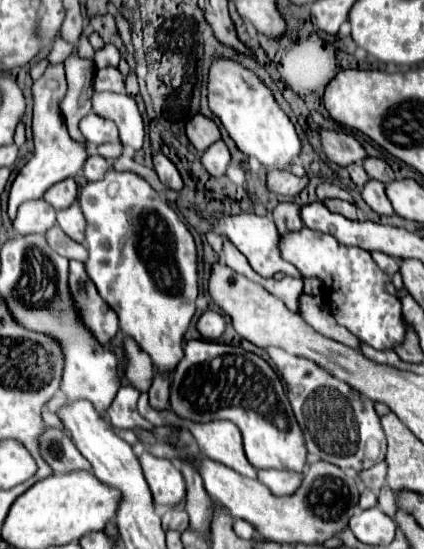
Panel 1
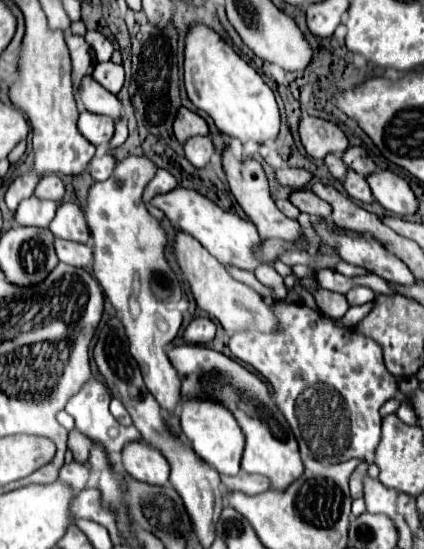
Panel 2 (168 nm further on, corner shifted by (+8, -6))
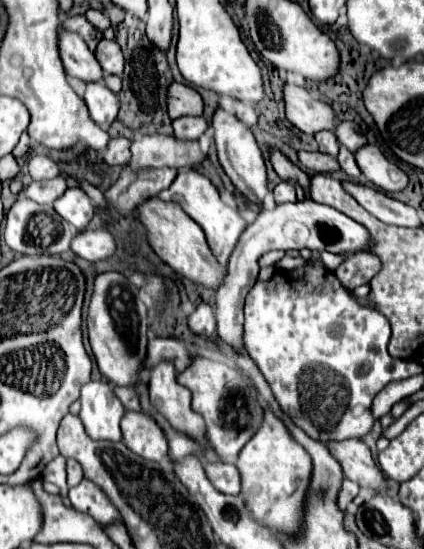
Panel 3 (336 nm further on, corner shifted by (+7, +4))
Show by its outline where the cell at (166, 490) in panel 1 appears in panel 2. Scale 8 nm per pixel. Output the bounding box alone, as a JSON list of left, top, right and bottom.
[121,441,169,485]

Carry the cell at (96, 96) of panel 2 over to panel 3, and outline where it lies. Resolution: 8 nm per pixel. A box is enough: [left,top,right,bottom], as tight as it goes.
[60,29,104,83]

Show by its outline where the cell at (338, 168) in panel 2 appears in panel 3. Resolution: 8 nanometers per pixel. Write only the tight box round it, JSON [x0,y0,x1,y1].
[316,131,340,157]

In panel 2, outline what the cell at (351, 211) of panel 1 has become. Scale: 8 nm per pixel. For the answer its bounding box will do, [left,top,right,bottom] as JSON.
[289,189,331,219]

